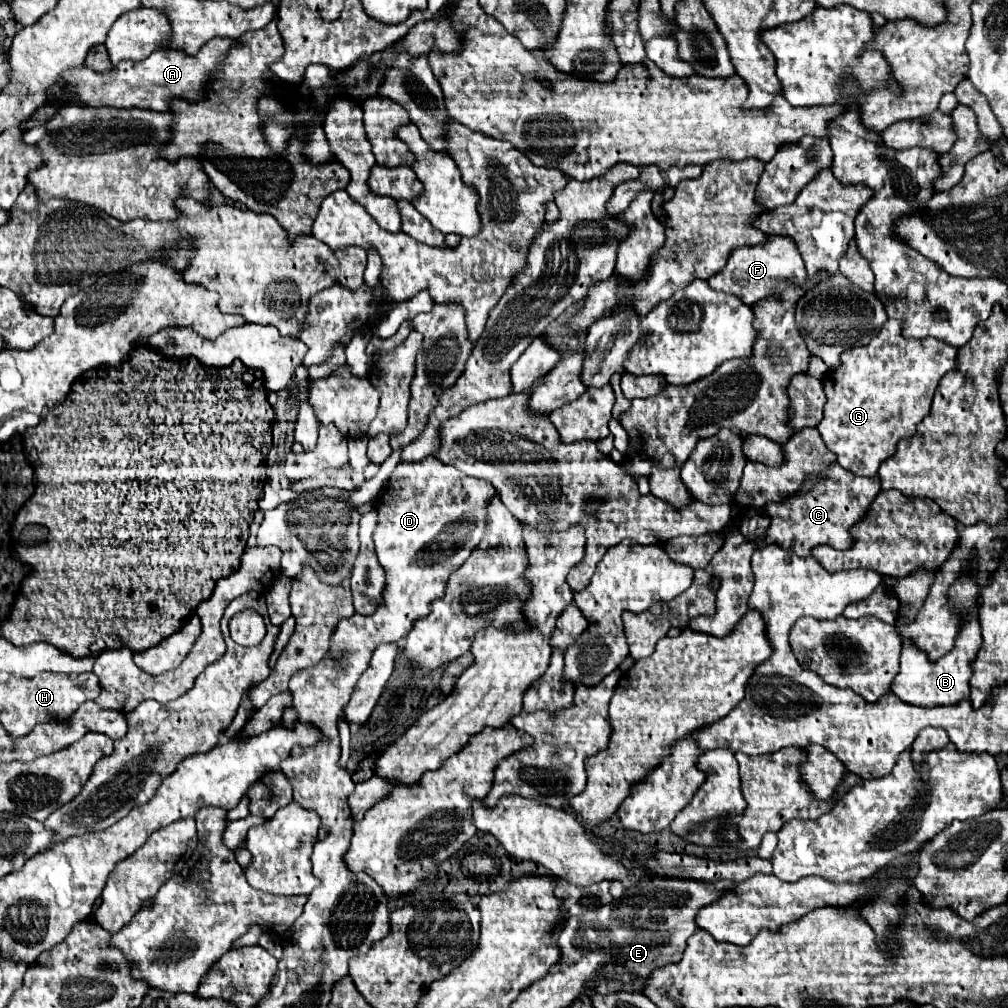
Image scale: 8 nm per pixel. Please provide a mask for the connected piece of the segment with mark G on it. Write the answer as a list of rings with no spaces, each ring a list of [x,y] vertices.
[[[888,318],[882,330],[866,346],[852,346],[840,356],[840,366],[832,370],[824,382],[826,406],[824,418],[816,426],[826,448],[836,454],[838,464],[858,476],[876,476],[878,466],[894,454],[896,444],[902,438],[914,434],[918,422],[930,412],[932,396],[948,370],[956,368],[958,348],[938,342],[936,338],[906,338],[902,334],[902,322]]]

